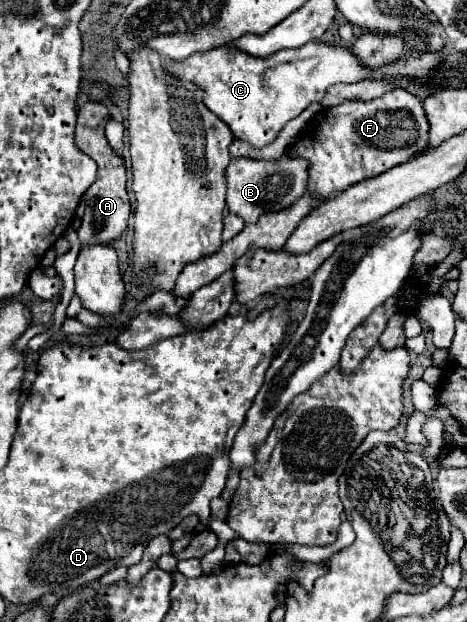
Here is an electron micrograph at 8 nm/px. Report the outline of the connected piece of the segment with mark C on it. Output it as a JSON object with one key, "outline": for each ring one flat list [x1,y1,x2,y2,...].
{"outline":[[307,43,299,49,285,49,267,59,251,57,237,49,211,49,209,53,195,53,181,63,165,61,163,65,169,69,173,77,187,79,205,89,205,105,223,119,233,135,241,141,249,141,249,145,261,149,275,141,281,129,295,119,303,109,307,109,313,101,321,101,325,97,327,87,337,83,357,83,361,79,389,79,389,77,425,77,433,65,437,65,447,53,451,53,451,45,443,49,443,53,427,53,427,55,411,55,403,53,403,59,387,65,385,69,369,71,351,55,349,49,331,47,323,43]]}

